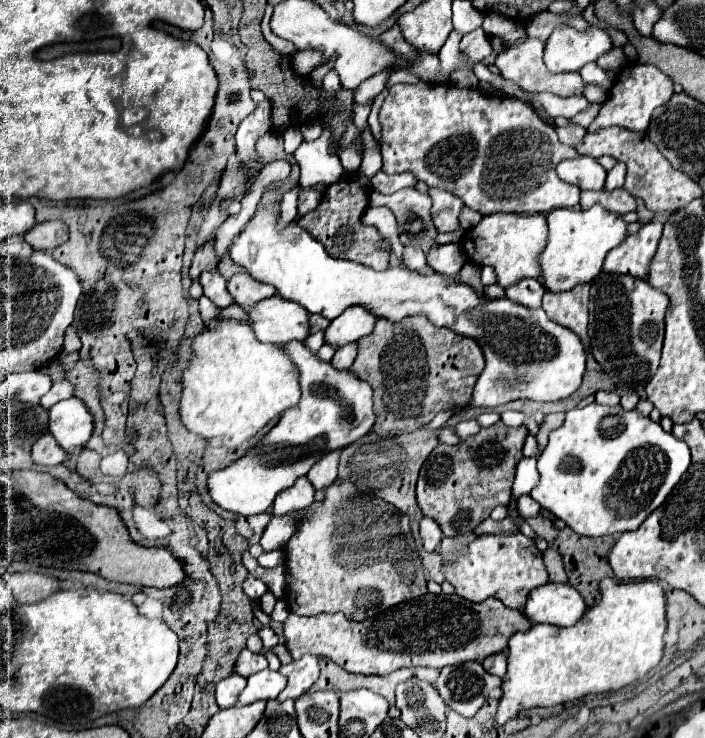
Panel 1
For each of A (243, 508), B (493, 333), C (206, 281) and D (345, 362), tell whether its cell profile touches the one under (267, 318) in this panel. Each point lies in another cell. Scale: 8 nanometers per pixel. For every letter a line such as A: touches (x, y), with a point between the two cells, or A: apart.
A: touches (292, 339)
B: touches (294, 301)
C: apart
D: apart

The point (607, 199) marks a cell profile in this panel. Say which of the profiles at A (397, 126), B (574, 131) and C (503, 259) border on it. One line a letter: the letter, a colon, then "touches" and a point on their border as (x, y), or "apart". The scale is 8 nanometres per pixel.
A: touches (579, 198)
B: apart
C: apart

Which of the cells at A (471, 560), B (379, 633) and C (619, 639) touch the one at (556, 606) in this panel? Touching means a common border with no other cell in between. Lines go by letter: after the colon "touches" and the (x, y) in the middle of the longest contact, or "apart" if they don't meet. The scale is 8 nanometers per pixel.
A: touches (530, 591)
B: touches (526, 617)
C: touches (561, 625)

